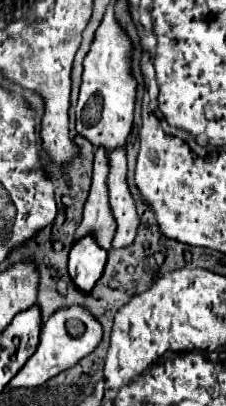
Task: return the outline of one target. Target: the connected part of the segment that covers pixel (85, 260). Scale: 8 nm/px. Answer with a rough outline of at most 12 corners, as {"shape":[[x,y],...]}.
{"shape":[[81,239],[69,253],[69,277],[91,293],[107,251]]}

